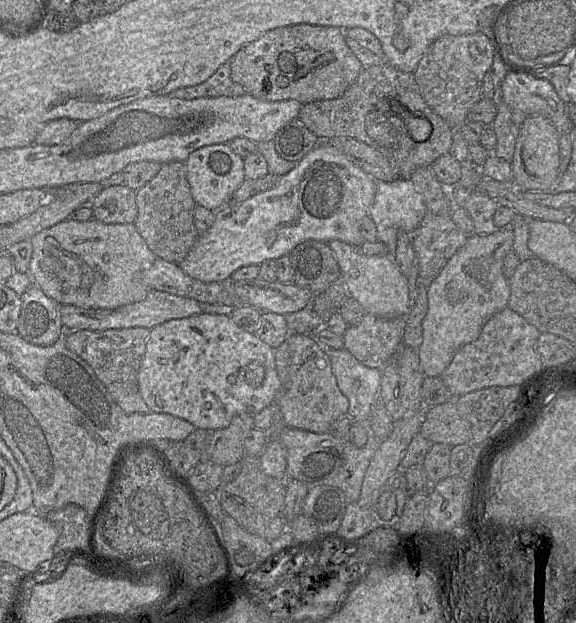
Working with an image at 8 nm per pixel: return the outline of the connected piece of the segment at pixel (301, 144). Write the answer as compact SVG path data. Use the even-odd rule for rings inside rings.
M294 119L278 130L273 138L278 155L293 162L299 162L307 153L313 150L320 139L311 132L302 121Z

